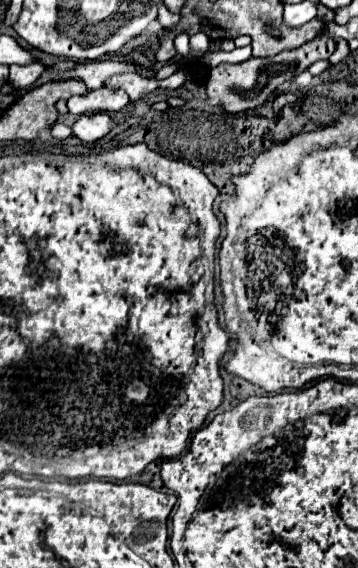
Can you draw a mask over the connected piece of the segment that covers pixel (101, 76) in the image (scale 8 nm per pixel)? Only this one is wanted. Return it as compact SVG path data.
M108 58L108 60L96 60L96 62L86 62L86 64L80 64L76 70L72 72L66 72L66 74L50 74L50 72L44 72L42 78L34 84L44 84L48 80L62 80L62 78L80 78L86 82L86 86L90 90L96 90L100 88L110 76L114 74L128 74L128 72L136 72L136 74L142 74L142 66L134 64L134 62L120 62L120 60L114 60L114 58Z

